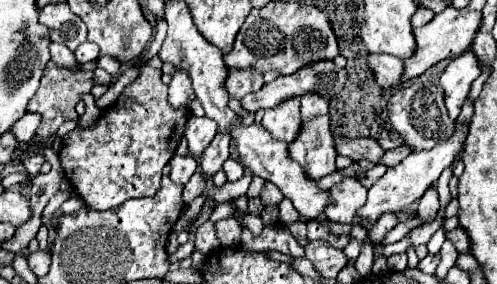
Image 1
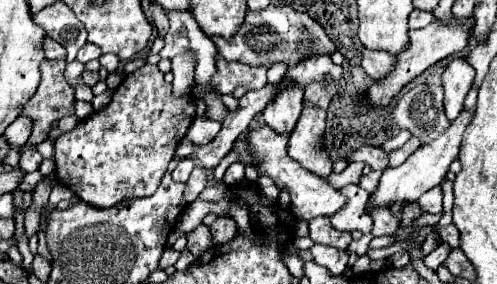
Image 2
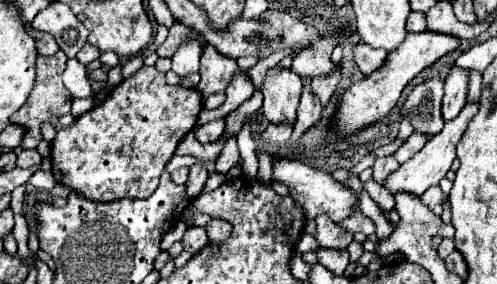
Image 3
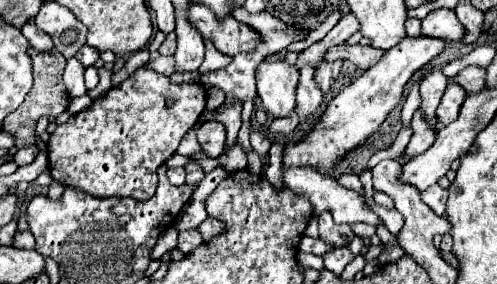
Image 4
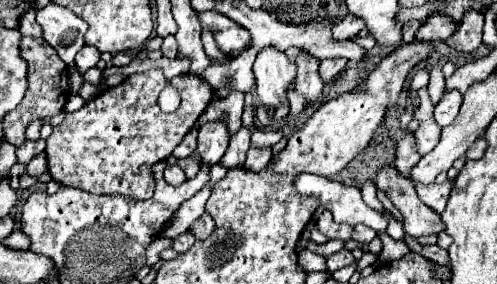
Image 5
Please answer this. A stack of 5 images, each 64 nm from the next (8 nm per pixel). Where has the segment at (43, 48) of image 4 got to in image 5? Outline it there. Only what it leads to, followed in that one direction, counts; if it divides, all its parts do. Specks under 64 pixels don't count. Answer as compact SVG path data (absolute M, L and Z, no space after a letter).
M28 10L22 18L20 18L20 28L18 28L24 36L32 36L32 38L42 38L42 28L36 24L36 10Z

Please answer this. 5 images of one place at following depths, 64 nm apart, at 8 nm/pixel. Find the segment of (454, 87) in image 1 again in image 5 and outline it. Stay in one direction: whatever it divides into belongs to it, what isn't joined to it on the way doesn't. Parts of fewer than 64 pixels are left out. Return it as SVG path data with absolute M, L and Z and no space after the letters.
M450 90L444 94L444 98L436 104L434 108L434 118L440 126L448 126L452 124L452 120L458 116L462 104L462 94L458 90Z

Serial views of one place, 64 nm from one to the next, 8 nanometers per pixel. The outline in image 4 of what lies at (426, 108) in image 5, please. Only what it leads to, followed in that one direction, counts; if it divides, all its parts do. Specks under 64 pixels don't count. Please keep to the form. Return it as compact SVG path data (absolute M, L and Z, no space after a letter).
M414 118L412 130L414 130L414 134L412 134L412 138L410 138L410 142L408 142L406 150L404 150L404 156L406 156L406 158L418 156L418 154L422 154L426 148L430 148L430 144L434 142L434 132L436 132L432 126L428 126L428 124L424 122L424 118L422 118L422 120L420 120L420 118Z

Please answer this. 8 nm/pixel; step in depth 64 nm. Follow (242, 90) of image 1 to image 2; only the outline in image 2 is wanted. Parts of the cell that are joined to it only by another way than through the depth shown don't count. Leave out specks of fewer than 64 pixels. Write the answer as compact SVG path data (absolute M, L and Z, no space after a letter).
M218 56L218 74L214 78L214 86L222 94L232 94L238 86L244 90L256 90L266 84L266 66L248 66L238 62L226 62Z

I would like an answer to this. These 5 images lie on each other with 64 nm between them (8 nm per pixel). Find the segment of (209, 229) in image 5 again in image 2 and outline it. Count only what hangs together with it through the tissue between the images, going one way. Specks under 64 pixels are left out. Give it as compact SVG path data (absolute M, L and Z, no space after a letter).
M224 216L224 218L218 218L218 220L210 226L210 230L212 230L214 242L216 242L216 244L224 244L224 242L232 240L232 236L236 236L238 226L236 226L236 222L234 222L232 218Z

